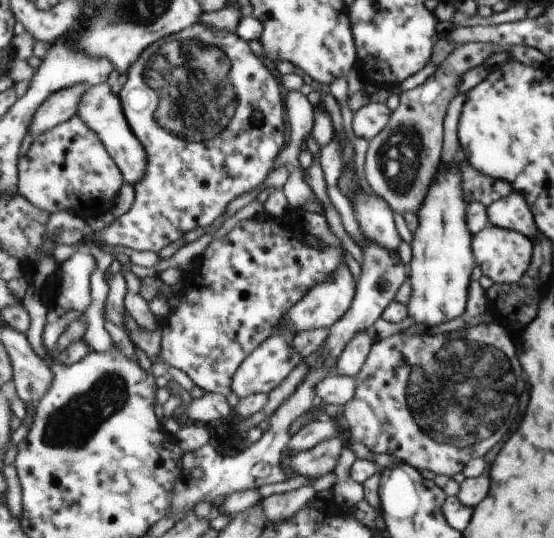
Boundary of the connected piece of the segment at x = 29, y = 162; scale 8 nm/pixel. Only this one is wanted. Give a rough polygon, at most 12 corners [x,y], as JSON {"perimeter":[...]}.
{"perimeter":[[75,114],[28,140],[19,193],[51,213],[111,211],[124,175]]}

